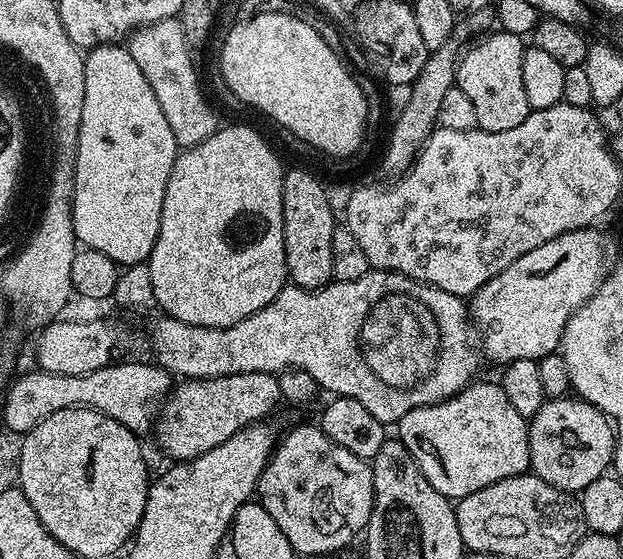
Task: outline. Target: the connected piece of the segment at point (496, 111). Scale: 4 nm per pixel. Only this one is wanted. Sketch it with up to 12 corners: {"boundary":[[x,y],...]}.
{"boundary":[[493,29],[458,58],[476,126],[503,133],[531,110],[526,40]]}

